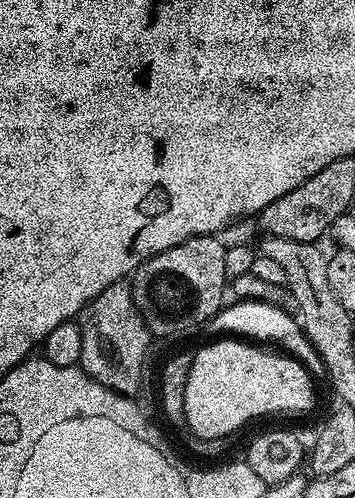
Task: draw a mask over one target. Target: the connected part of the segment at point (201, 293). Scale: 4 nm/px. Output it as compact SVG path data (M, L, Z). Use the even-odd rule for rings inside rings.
M203 234L197 238L186 240L180 246L170 248L150 260L146 260L136 271L130 275L132 299L138 308L138 312L144 318L149 331L153 335L161 334L168 338L171 334L184 334L195 326L202 327L208 324L222 307L226 299L226 283L229 281L226 272L226 256L224 255L225 243L220 243L219 237L211 234Z

